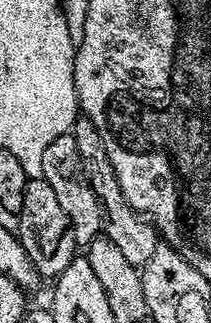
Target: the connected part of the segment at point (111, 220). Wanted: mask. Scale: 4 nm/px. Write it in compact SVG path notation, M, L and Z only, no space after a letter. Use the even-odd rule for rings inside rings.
M82 116L76 118L73 133L77 140L77 148L81 152L83 171L87 173L87 179L93 188L93 196L97 196L97 204L101 204L102 237L113 240L113 244L117 244L117 249L129 259L129 264L142 268L149 260L149 256L153 256L153 252L161 245L154 222L137 213L129 204L129 200L125 200L125 192L121 192L121 184L117 184L113 164L109 164L105 144L101 144L101 135L97 133L97 128L93 128L91 121Z

